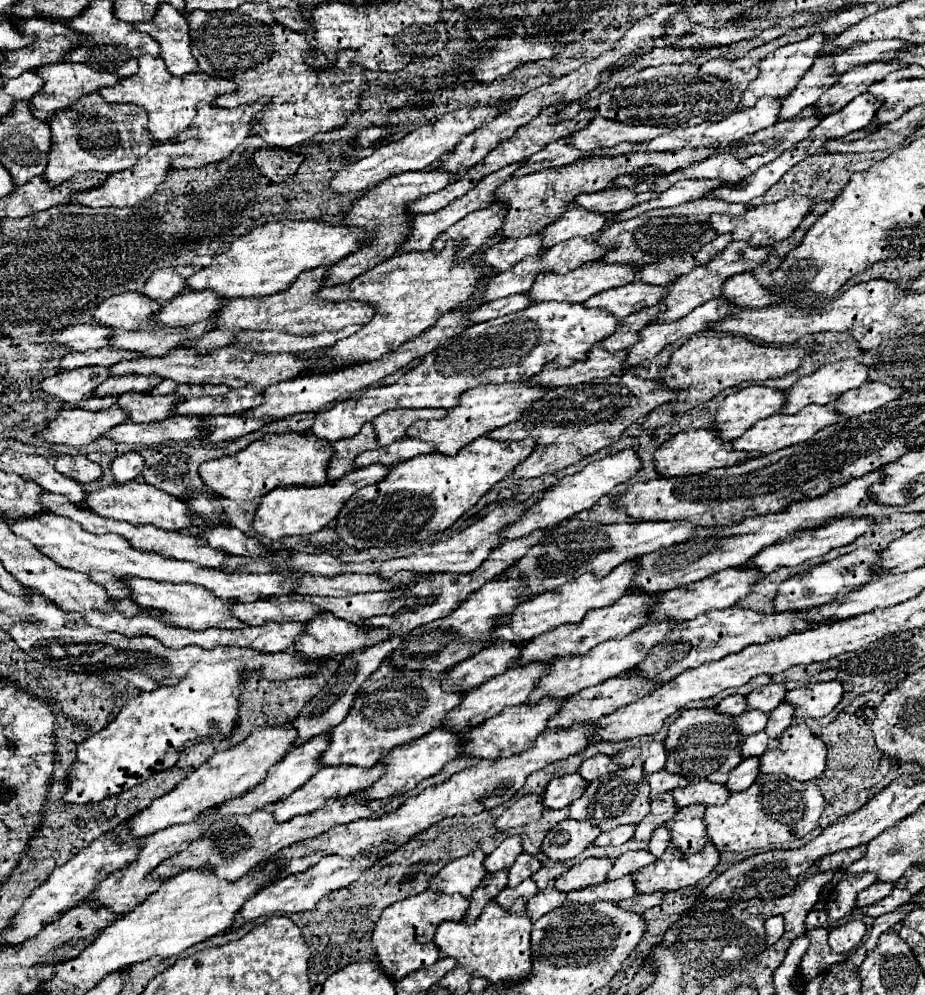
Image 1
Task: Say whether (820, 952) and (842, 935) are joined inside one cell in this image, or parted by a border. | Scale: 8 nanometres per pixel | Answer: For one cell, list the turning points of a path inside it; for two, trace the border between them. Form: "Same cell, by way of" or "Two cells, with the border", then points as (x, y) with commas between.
Two cells, with the border (829, 931), (828, 945), (832, 948), (832, 951), (834, 951), (834, 953), (841, 953), (842, 955), (847, 956)

